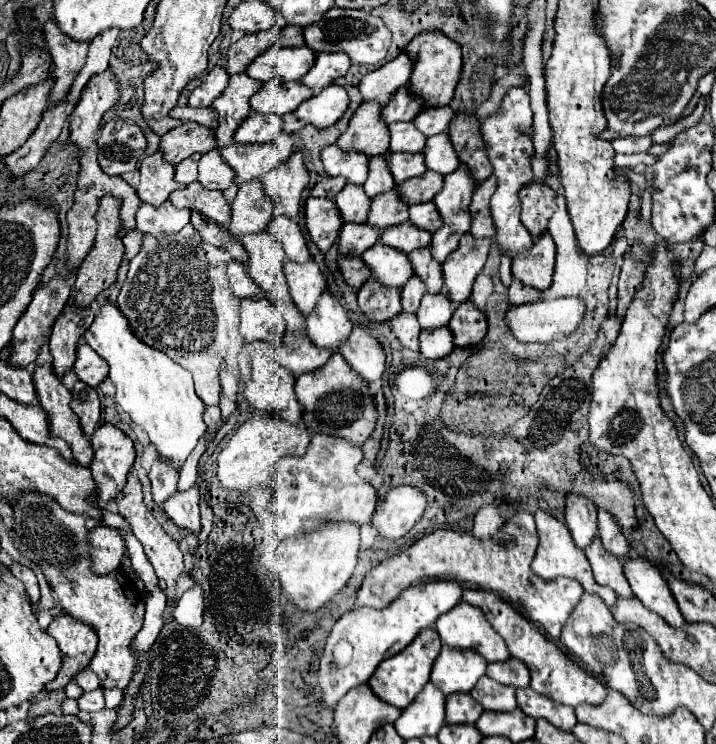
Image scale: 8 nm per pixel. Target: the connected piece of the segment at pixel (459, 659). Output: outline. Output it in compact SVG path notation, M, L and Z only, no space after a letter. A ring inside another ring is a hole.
M442 648L436 664L432 666L430 682L444 694L468 694L476 682L486 674L488 662L476 652L448 652Z

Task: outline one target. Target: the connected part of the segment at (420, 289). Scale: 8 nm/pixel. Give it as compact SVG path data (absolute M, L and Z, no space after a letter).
M412 276L412 280L408 280L408 284L402 288L402 310L414 314L420 306L422 296L424 296L424 284L420 284L416 276Z

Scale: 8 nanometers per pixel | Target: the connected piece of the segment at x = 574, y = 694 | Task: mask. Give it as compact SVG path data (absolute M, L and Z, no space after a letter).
M466 590L462 594L462 600L478 606L486 620L490 622L490 626L496 630L496 634L500 634L508 646L510 656L522 660L532 676L530 688L542 696L548 696L554 704L564 704L564 706L580 706L580 704L590 704L590 706L600 706L606 700L606 688L604 684L600 684L600 680L596 680L594 676L588 676L588 672L584 668L580 668L578 664L574 664L562 650L558 650L554 646L554 642L550 642L532 622L524 620L524 616L520 616L510 604L504 604L504 600L496 600L496 596L488 596L488 592L472 592Z

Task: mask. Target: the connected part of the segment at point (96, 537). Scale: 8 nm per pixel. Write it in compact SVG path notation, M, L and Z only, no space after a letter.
M98 524L90 530L88 540L92 544L92 562L96 574L108 574L120 568L120 562L126 554L126 542L120 530Z

